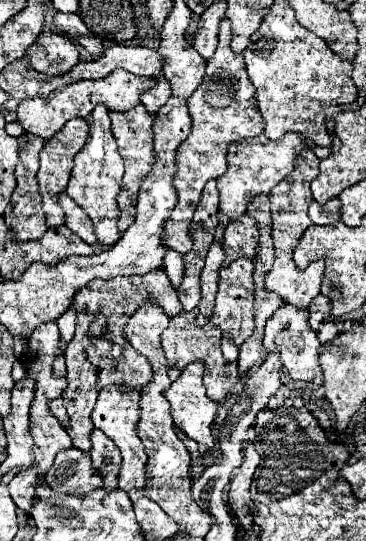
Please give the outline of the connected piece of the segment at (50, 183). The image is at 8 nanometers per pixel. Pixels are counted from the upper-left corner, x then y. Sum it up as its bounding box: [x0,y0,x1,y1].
[37,118,89,226]

